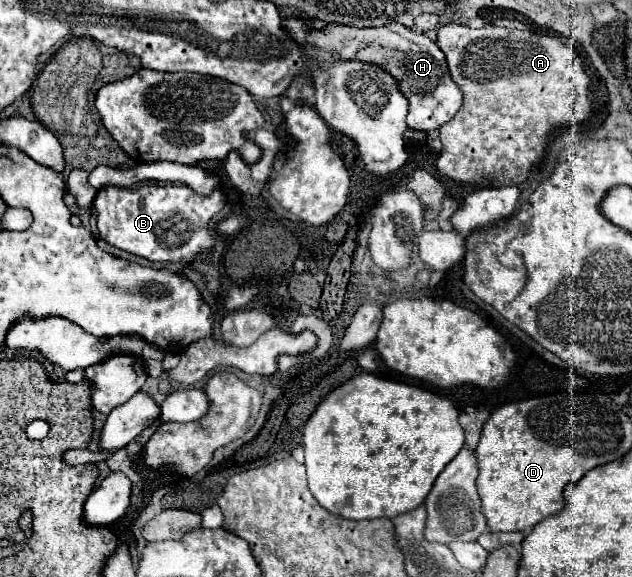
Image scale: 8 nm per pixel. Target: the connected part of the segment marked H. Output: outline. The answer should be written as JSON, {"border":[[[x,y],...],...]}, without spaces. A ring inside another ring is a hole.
{"border":[[[288,17],[284,19],[284,31],[296,43],[326,49],[338,59],[358,59],[384,67],[384,71],[388,71],[396,79],[396,83],[400,83],[400,91],[404,91],[404,97],[410,103],[406,117],[410,129],[440,129],[456,115],[462,105],[462,93],[450,77],[446,57],[438,43],[400,23],[390,23],[384,27],[352,27],[328,23],[322,29],[314,29],[304,19]]]}

